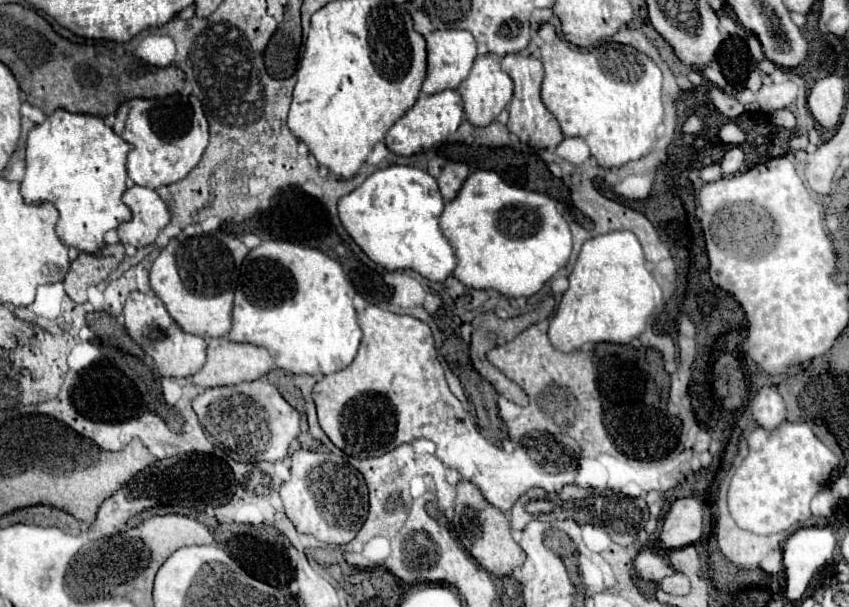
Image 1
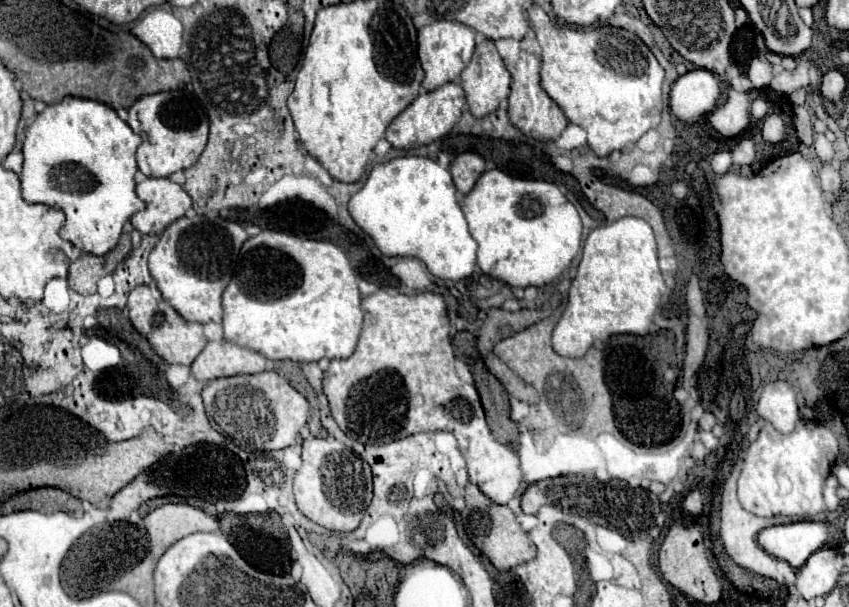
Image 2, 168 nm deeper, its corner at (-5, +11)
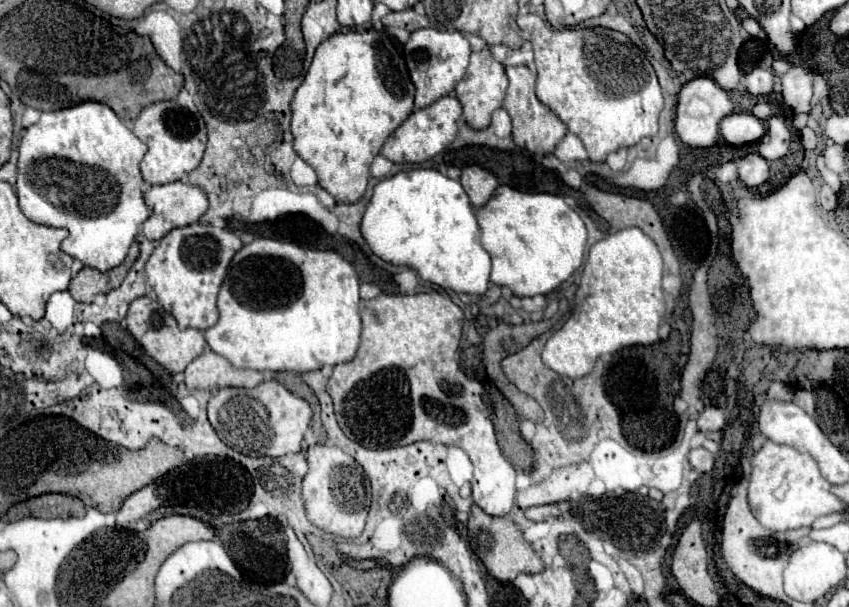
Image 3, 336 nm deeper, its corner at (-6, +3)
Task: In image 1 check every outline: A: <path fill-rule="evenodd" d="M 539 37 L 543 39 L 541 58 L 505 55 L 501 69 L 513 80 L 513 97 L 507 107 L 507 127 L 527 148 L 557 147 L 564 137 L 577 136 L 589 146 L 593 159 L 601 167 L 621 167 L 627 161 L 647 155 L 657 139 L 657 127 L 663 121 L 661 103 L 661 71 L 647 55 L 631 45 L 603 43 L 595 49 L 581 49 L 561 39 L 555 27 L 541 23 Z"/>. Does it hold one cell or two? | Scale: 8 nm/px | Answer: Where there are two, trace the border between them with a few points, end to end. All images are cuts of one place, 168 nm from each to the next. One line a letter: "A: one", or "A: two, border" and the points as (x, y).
A: two, border (540, 58), (543, 69), (539, 91), (540, 98), (544, 106), (558, 122), (564, 136)

